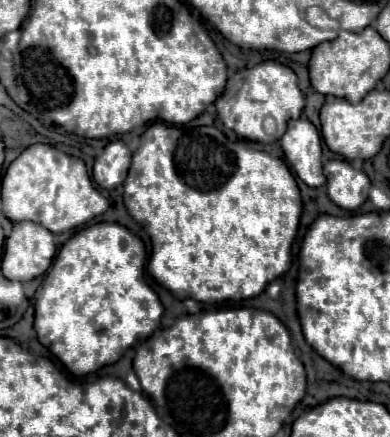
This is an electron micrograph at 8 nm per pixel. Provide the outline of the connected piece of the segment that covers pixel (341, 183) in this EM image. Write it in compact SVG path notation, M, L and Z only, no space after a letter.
M328 160L324 164L324 174L328 178L328 196L336 206L344 210L356 210L366 202L370 180L364 172L354 170L350 162Z

